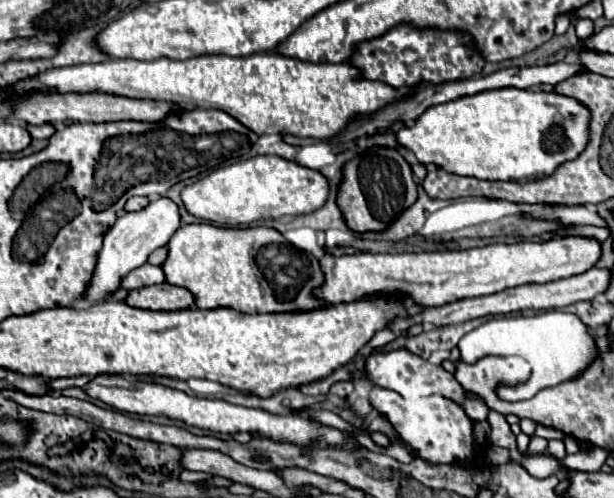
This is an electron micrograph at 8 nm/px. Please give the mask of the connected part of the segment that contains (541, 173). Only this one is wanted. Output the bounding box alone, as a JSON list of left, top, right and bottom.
[397,87,589,181]

